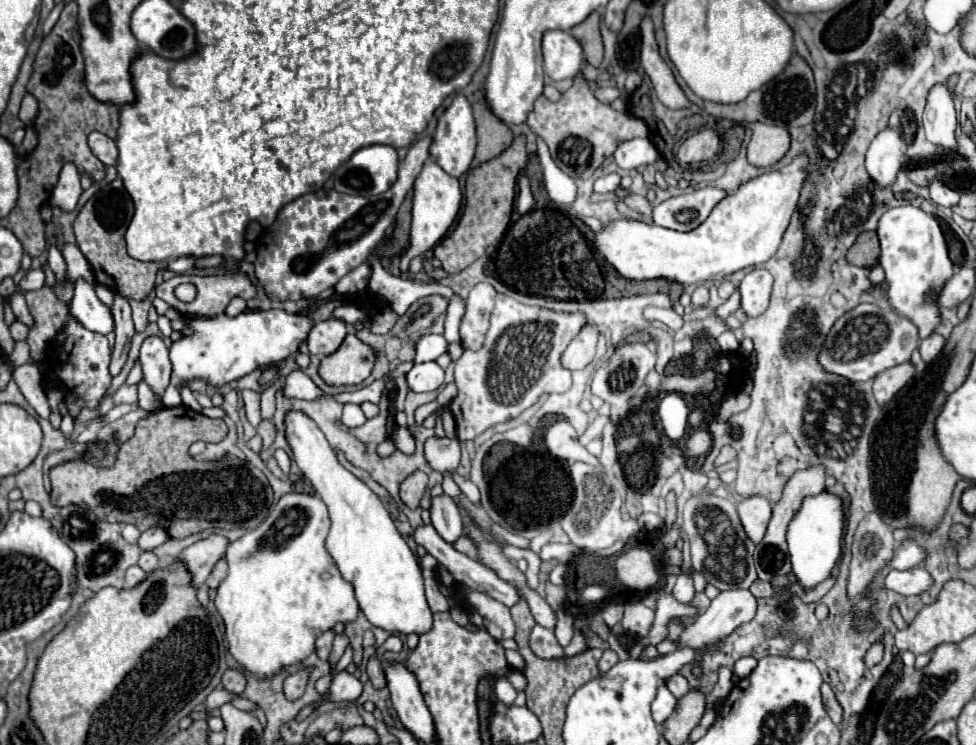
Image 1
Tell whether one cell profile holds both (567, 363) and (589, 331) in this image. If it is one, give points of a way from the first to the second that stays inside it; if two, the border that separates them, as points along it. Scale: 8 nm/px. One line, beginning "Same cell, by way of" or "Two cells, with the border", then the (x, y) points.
Same cell, by way of (582, 349)

